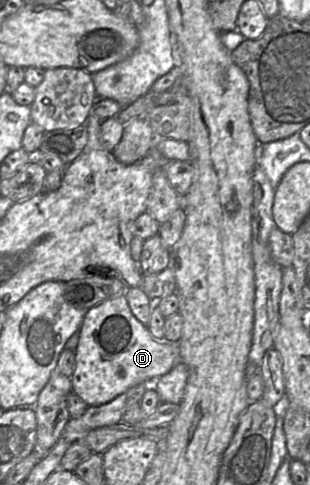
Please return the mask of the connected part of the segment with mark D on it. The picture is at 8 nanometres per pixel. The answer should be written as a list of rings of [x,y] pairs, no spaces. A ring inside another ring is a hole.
[[[125,293],[110,297],[88,309],[79,329],[72,392],[88,406],[110,402],[139,384],[152,384],[180,361],[177,342],[156,340],[131,312]]]

